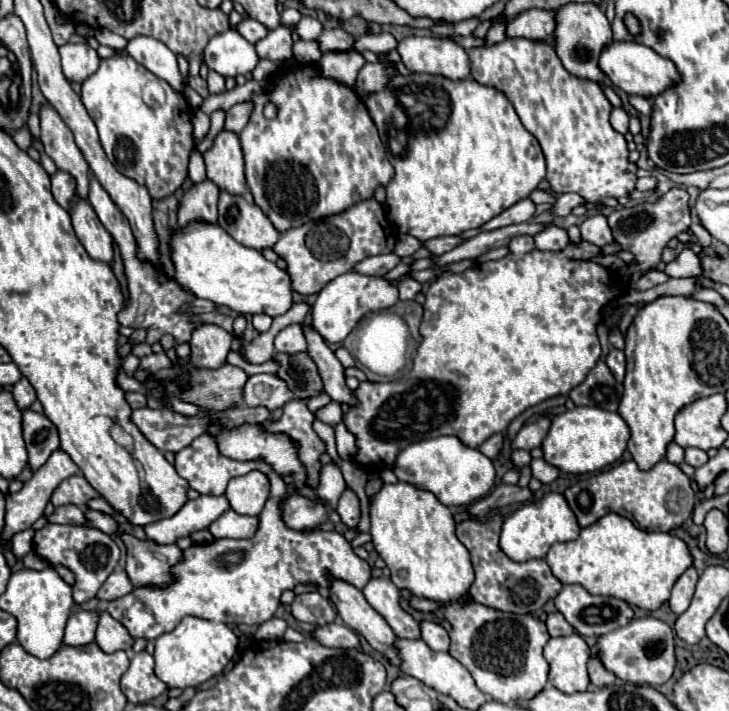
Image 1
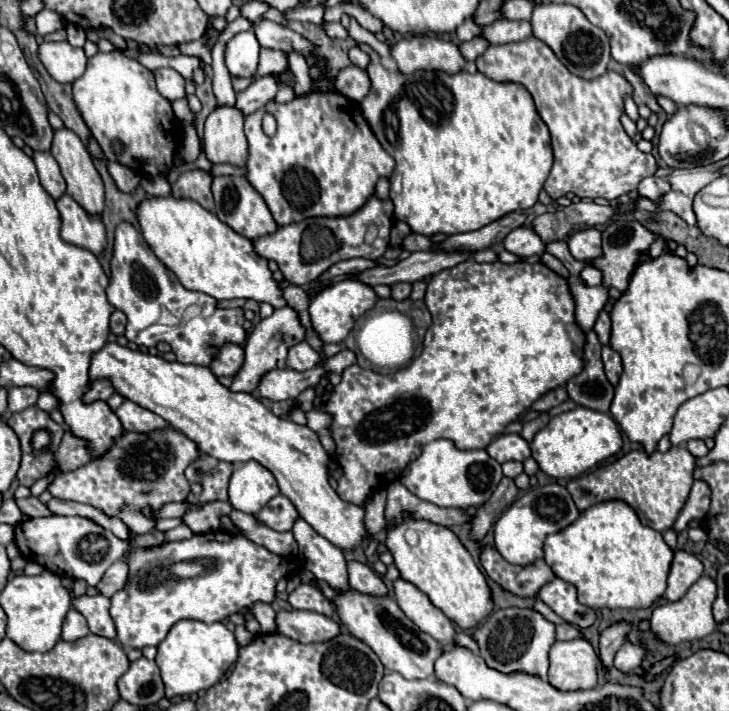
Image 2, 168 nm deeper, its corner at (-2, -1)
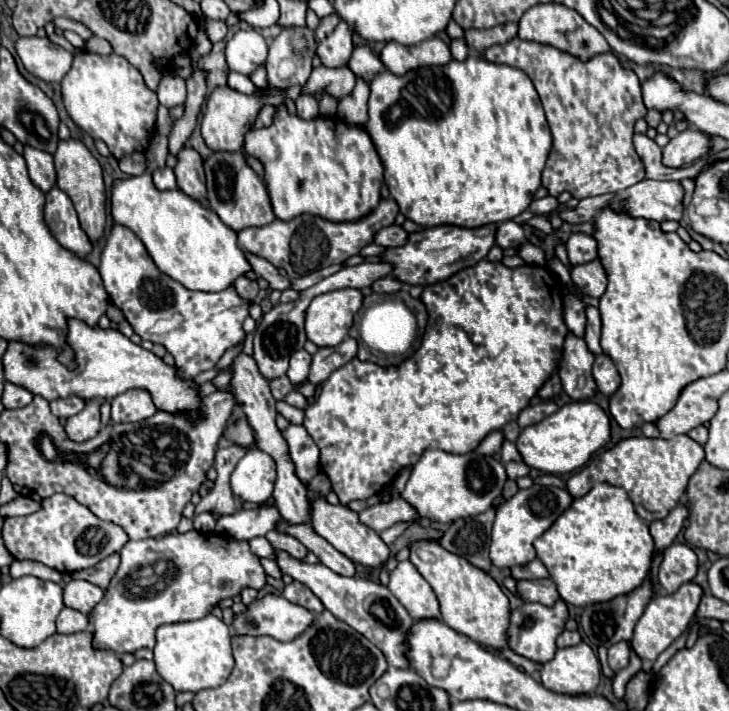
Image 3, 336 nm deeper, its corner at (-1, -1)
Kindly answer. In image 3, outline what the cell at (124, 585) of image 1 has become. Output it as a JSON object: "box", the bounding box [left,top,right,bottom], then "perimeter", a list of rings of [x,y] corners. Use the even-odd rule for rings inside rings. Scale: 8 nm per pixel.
{"box":[72,554,120,590],"perimeter":[[[112,554],[112,556],[108,556],[106,560],[98,562],[94,568],[74,572],[72,576],[74,576],[74,578],[80,578],[80,580],[88,580],[88,582],[100,586],[102,590],[106,590],[108,584],[110,584],[110,580],[112,580],[114,574],[118,572],[118,566],[120,566],[120,554]]]}

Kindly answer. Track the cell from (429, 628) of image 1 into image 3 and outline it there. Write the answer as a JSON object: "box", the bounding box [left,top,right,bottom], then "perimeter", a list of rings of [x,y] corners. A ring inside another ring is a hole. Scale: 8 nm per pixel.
{"box":[388,560,442,622],"perimeter":[[[410,560],[398,562],[396,570],[390,572],[388,590],[394,592],[398,602],[408,610],[408,614],[416,622],[418,620],[442,620],[434,590],[410,564]]]}

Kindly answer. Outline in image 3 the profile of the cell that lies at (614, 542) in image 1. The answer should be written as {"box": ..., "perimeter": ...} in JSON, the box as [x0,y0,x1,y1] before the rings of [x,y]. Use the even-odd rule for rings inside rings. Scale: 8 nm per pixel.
{"box":[536,484,654,606],"perimeter":[[[610,484],[594,486],[548,528],[536,542],[538,558],[556,582],[560,598],[572,606],[610,602],[640,588],[650,572],[654,540],[622,488]]]}

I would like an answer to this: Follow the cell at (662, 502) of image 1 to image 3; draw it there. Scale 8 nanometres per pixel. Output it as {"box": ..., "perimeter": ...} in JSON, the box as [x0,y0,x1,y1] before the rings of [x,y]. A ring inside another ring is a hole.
{"box":[566,436,704,522],"perimeter":[[[676,436],[674,440],[664,438],[626,438],[618,442],[612,450],[602,452],[590,464],[586,464],[580,472],[572,474],[566,482],[572,498],[586,496],[596,484],[612,484],[620,486],[628,492],[636,514],[644,522],[664,520],[668,512],[678,504],[680,496],[686,492],[690,476],[696,472],[700,462],[704,460],[704,450],[688,436]],[[592,466],[592,468],[590,468]]]}

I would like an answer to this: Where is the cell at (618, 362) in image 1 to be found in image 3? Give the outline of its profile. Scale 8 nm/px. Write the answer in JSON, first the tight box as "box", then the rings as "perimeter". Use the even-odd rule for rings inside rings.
{"box":[594,354,620,396],"perimeter":[[[600,354],[596,356],[596,362],[594,362],[594,380],[598,384],[598,390],[606,396],[612,396],[616,392],[616,388],[620,386],[620,376],[618,376],[618,370],[614,366],[614,362],[610,360],[610,356],[606,354]]]}

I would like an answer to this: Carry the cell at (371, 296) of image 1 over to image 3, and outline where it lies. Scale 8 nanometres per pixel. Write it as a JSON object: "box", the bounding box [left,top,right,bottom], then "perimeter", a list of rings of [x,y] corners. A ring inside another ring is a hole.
{"box":[306,288,362,346],"perimeter":[[[354,288],[320,294],[306,310],[306,336],[316,346],[338,346],[362,306],[362,292]]]}

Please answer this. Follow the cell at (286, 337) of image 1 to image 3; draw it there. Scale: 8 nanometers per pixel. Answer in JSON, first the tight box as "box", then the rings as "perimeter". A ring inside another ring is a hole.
{"box":[288,350,312,384],"perimeter":[[[298,350],[298,352],[294,352],[294,356],[290,356],[288,378],[292,384],[300,384],[302,380],[306,380],[308,370],[310,370],[310,362],[312,362],[312,356],[306,350]]]}

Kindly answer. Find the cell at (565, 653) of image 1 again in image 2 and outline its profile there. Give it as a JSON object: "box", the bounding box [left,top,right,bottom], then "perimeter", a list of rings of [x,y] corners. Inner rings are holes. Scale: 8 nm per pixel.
{"box":[549,640,597,690],"perimeter":[[[587,640],[555,642],[549,652],[549,684],[557,690],[597,686],[597,654]]]}

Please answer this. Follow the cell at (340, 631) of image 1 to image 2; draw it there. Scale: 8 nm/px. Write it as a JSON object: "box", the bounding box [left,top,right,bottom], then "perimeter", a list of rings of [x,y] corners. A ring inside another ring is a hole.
{"box":[275,610,341,642],"perimeter":[[[281,610],[275,616],[275,630],[297,642],[327,642],[335,638],[341,628],[335,620],[309,610]]]}

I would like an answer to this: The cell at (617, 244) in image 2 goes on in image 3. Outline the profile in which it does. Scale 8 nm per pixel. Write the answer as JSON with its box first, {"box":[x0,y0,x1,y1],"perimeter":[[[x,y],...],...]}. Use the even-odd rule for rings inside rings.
{"box":[570,258,608,298],"perimeter":[[[596,258],[588,264],[572,266],[570,274],[572,274],[572,282],[576,284],[576,288],[590,298],[600,298],[606,292],[608,274],[606,274],[600,258]]]}

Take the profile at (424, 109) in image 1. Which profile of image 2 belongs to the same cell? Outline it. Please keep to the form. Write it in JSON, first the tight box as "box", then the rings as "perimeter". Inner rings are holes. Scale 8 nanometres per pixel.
{"box":[361,62,553,236],"perimeter":[[[371,62],[367,68],[367,74],[371,78],[371,92],[361,100],[361,112],[365,116],[365,120],[369,122],[373,134],[377,136],[377,140],[381,142],[381,146],[385,148],[385,152],[395,158],[397,166],[389,178],[390,193],[389,198],[395,204],[395,218],[403,220],[411,226],[413,232],[423,234],[423,236],[431,236],[431,234],[457,234],[457,232],[473,232],[479,230],[495,220],[499,220],[501,216],[515,212],[515,210],[527,210],[537,202],[539,190],[543,188],[545,178],[549,176],[549,170],[553,166],[553,152],[551,152],[551,140],[549,140],[549,130],[547,124],[541,120],[541,116],[537,114],[535,102],[531,98],[531,94],[527,92],[527,88],[523,88],[523,84],[515,84],[515,82],[495,82],[487,76],[483,76],[481,72],[469,74],[467,70],[461,70],[457,74],[447,74],[447,72],[415,72],[415,74],[401,74],[401,72],[389,72],[385,70],[379,62]]]}

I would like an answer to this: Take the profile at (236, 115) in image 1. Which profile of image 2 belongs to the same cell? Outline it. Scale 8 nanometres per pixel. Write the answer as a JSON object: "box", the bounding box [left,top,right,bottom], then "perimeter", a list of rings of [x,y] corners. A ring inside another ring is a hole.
{"box":[237,66,293,116],"perimeter":[[[289,66],[283,72],[279,72],[279,74],[267,74],[267,76],[257,78],[247,90],[239,92],[237,94],[237,108],[245,116],[253,114],[255,110],[263,108],[269,100],[275,98],[277,90],[279,90],[279,84],[283,84],[283,82],[293,84],[293,74],[291,74]]]}

